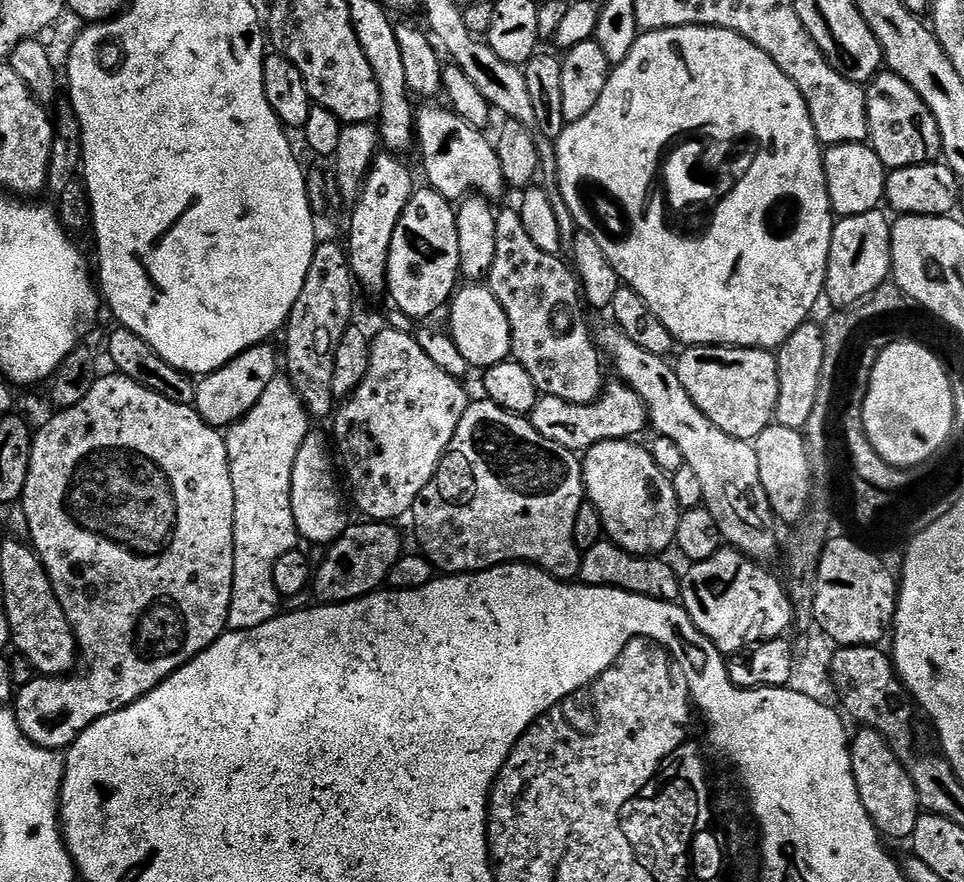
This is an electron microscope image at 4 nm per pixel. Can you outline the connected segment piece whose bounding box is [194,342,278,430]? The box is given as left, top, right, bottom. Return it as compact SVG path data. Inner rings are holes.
M265 342L238 354L225 368L211 372L196 385L196 412L211 428L227 430L243 420L244 415L266 394L266 386L278 374L278 352L271 343Z

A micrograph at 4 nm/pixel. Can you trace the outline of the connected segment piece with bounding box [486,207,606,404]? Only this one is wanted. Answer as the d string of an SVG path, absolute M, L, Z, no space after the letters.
M501 207L497 211L494 239L494 266L490 266L486 274L486 283L492 289L494 298L498 298L502 310L506 310L506 318L510 318L511 359L516 360L522 370L530 374L530 378L534 378L534 386L540 396L562 398L575 404L594 402L604 390L606 377L600 369L602 356L598 351L597 341L593 333L592 336L588 333L583 310L576 308L576 303L581 303L582 300L582 289L575 271L567 263L564 265L560 256L551 256L546 254L546 250L538 250L538 246L534 246L515 207Z

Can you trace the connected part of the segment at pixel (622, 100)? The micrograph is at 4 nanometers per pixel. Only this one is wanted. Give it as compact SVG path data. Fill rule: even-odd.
M685 26L644 32L637 36L630 54L626 54L622 63L609 71L606 90L602 90L598 106L594 106L594 110L590 110L586 118L578 118L578 122L565 124L562 134L554 143L554 178L560 182L558 194L566 202L577 229L590 234L594 242L602 246L602 254L606 254L610 266L614 266L621 281L636 291L644 299L646 306L650 306L650 310L658 314L658 318L662 318L662 326L666 326L666 330L670 330L672 337L681 345L776 350L786 342L786 338L790 338L790 334L794 334L794 330L798 330L798 326L809 323L811 316L808 315L825 295L824 279L834 223L824 173L824 152L819 138L814 134L810 110L798 86L794 86L794 82L790 82L790 78L786 78L786 74L778 70L774 58L754 46L754 42L725 28ZM692 136L717 136L716 140L736 140L736 136L740 136L740 140L748 140L748 136L757 136L766 147L750 173L744 172L744 168L740 168L740 172L732 168L732 172L718 173L721 183L716 184L715 174L700 172L700 176L712 175L713 184L708 184L708 188L716 188L716 192L704 192L704 196L700 196L700 180L692 180L695 162L692 158Z

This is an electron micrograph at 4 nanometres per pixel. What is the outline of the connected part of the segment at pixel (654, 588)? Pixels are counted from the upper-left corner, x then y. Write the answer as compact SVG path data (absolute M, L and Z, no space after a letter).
M599 540L590 550L580 557L579 583L589 584L595 588L617 588L623 592L633 592L655 600L679 601L681 577L664 561L664 558L635 556L622 550L611 540Z

